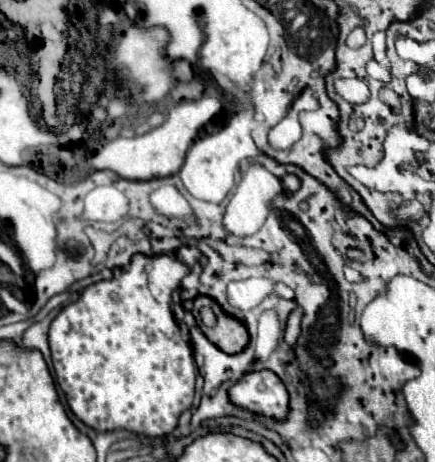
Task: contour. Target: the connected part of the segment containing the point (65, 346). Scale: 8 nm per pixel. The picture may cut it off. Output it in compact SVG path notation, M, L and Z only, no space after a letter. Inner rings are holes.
M135 255L131 259L131 265L123 271L121 279L109 279L109 281L99 281L89 285L79 301L63 307L59 311L59 315L53 319L51 329L49 329L49 345L51 345L51 357L53 357L53 367L55 367L55 375L57 375L57 383L63 389L67 403L71 407L71 411L89 427L97 429L97 431L115 431L115 429L125 429L125 431L133 431L133 433L143 433L149 437L161 437L171 433L177 427L179 415L187 409L193 407L193 395L195 395L195 361L193 361L193 353L187 341L183 341L183 335L173 319L171 313L171 291L175 291L181 283L181 279L189 273L189 267L183 265L175 255L159 255L159 257L145 257L145 255ZM115 291L119 295L119 301L113 301L109 297L109 293Z

